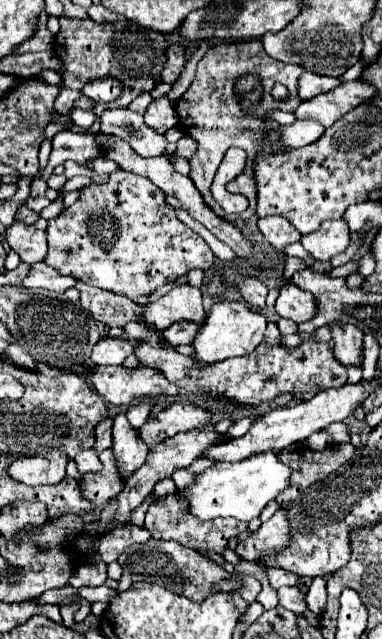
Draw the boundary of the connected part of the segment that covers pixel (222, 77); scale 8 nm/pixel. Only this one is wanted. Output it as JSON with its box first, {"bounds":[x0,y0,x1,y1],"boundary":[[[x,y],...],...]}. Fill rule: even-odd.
{"bounds":[176,40,304,220],"boundary":[[[252,40],[252,42],[234,42],[234,44],[226,44],[226,42],[218,42],[212,48],[208,48],[208,52],[204,54],[204,58],[198,62],[198,70],[196,76],[190,84],[190,88],[182,94],[182,98],[176,102],[176,114],[180,124],[184,124],[184,130],[190,132],[190,136],[198,142],[198,150],[196,154],[190,158],[190,178],[196,184],[196,188],[200,190],[200,194],[204,196],[204,200],[208,202],[208,206],[216,212],[222,214],[222,218],[226,218],[224,210],[218,206],[218,202],[214,200],[212,192],[210,192],[210,184],[214,180],[214,174],[226,154],[228,148],[242,148],[246,152],[246,180],[232,180],[226,184],[226,190],[232,194],[244,194],[250,200],[250,206],[238,214],[242,220],[248,220],[256,214],[256,182],[254,182],[254,160],[256,156],[262,152],[262,146],[266,144],[266,140],[270,142],[270,146],[274,150],[288,150],[288,146],[282,144],[280,138],[280,126],[266,118],[266,122],[258,122],[264,116],[264,104],[260,102],[252,112],[244,112],[240,106],[240,98],[236,96],[236,82],[238,78],[246,76],[246,74],[254,74],[260,78],[262,84],[262,100],[266,98],[266,112],[272,110],[286,110],[286,112],[294,112],[298,108],[298,104],[302,102],[298,96],[298,78],[302,76],[304,68],[296,66],[296,64],[284,64],[278,62],[274,58],[270,58],[260,40]],[[276,82],[282,82],[288,90],[290,90],[290,98],[286,102],[274,102],[270,96],[270,90]]]}

